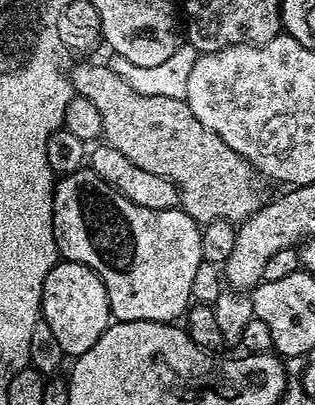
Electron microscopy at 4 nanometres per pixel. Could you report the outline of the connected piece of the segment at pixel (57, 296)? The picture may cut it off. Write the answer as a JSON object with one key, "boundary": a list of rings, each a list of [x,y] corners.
{"boundary":[[[61,260],[47,274],[41,295],[41,316],[49,324],[51,333],[59,342],[64,355],[76,358],[103,335],[111,323],[109,299],[103,282],[87,266],[70,260]]]}

